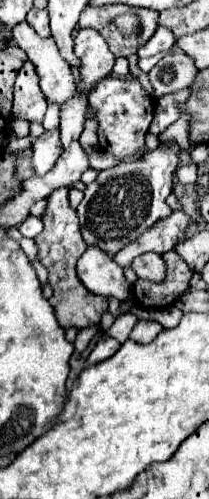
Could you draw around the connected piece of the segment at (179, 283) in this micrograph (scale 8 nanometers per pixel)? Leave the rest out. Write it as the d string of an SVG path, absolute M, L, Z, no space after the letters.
M167 251L161 257L167 267L167 277L161 283L137 279L133 285L133 299L139 307L145 309L169 307L189 287L189 265L177 255L177 251Z

